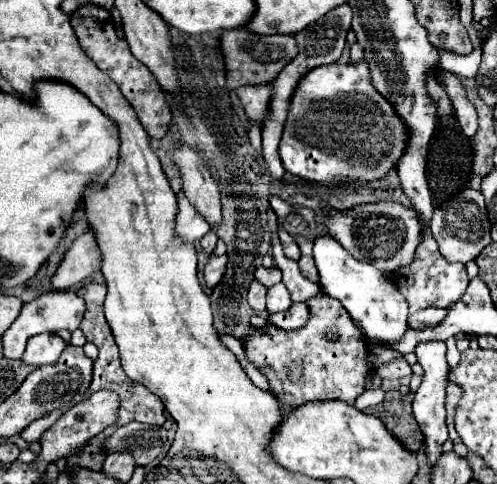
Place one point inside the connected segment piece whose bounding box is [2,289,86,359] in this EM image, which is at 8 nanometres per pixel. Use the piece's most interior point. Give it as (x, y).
(64, 309)

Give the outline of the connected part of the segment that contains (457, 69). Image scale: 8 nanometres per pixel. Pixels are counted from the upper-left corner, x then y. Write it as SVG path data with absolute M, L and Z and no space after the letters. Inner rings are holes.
M474 49L470 55L456 55L454 51L438 51L438 55L442 69L466 79L476 79L480 67L480 49Z

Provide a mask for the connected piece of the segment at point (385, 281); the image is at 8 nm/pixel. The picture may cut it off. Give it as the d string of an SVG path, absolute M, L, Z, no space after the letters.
M320 235L314 239L314 261L320 273L320 285L324 293L342 303L342 307L350 313L352 321L360 327L360 331L364 331L366 339L372 339L376 345L386 345L396 343L406 335L408 305L388 275L376 271L372 263L354 259L330 235Z

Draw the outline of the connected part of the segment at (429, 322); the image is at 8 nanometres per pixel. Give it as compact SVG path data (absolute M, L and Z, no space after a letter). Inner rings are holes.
M424 309L420 311L420 319L416 319L416 327L436 327L436 323L440 323L440 319L444 319L446 311L444 309Z

